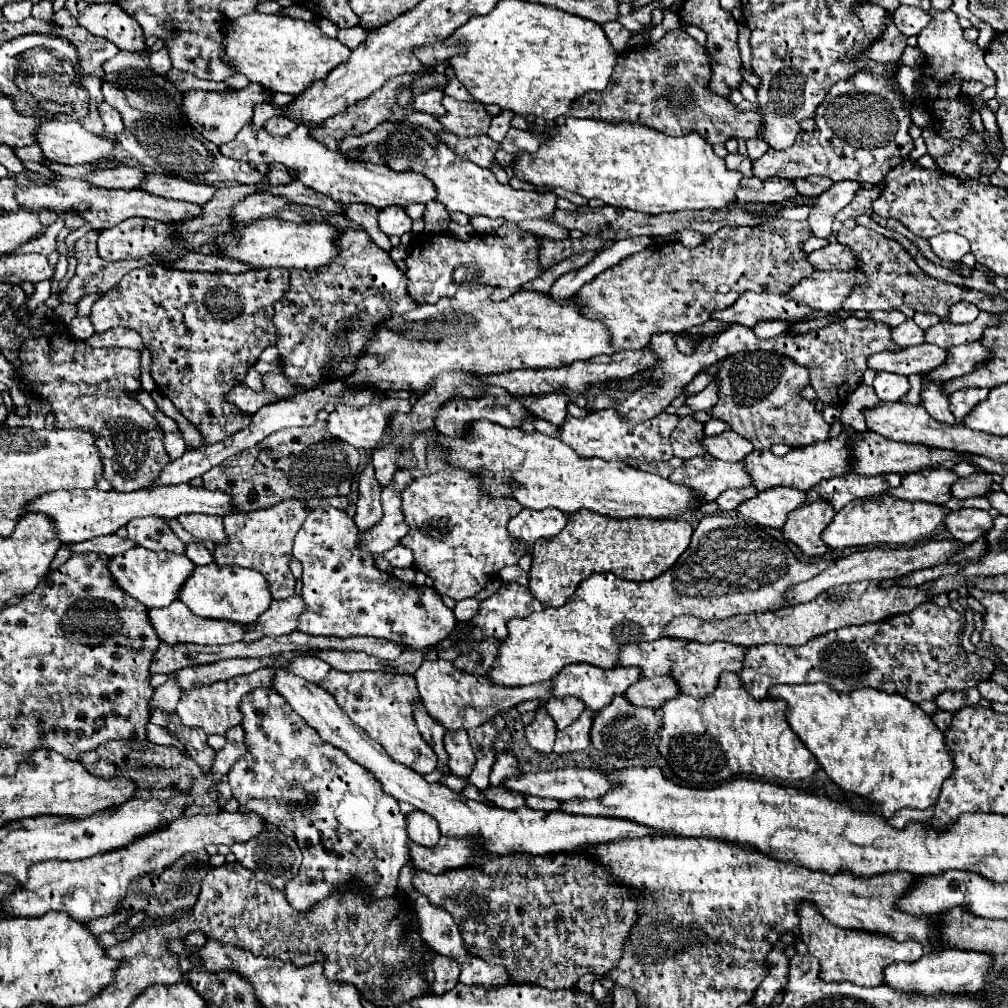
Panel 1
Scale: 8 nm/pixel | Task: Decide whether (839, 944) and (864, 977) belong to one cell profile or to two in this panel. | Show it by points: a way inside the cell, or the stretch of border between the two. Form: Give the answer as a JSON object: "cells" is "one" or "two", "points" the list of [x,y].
{"cells":"one","points":[[859,979]]}

